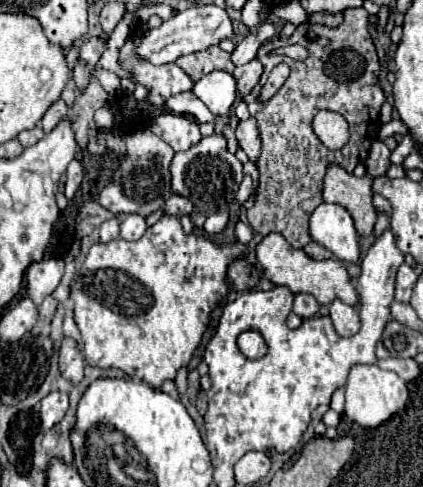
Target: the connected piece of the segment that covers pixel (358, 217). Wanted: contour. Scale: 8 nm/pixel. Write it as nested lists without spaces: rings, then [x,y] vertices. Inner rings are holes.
[[[376,140],[374,144],[382,144],[382,162],[372,162],[374,172],[372,172],[372,168],[368,168],[366,176],[356,178],[354,174],[342,170],[342,166],[330,164],[328,170],[326,170],[326,176],[324,176],[324,202],[334,202],[334,204],[344,206],[350,212],[350,216],[354,220],[354,226],[356,226],[360,236],[370,236],[372,230],[374,230],[374,222],[376,222],[376,210],[374,210],[374,204],[372,204],[372,180],[376,176],[384,174],[386,168],[390,166],[390,160],[388,160],[390,150],[388,150],[388,146],[382,140]]]

